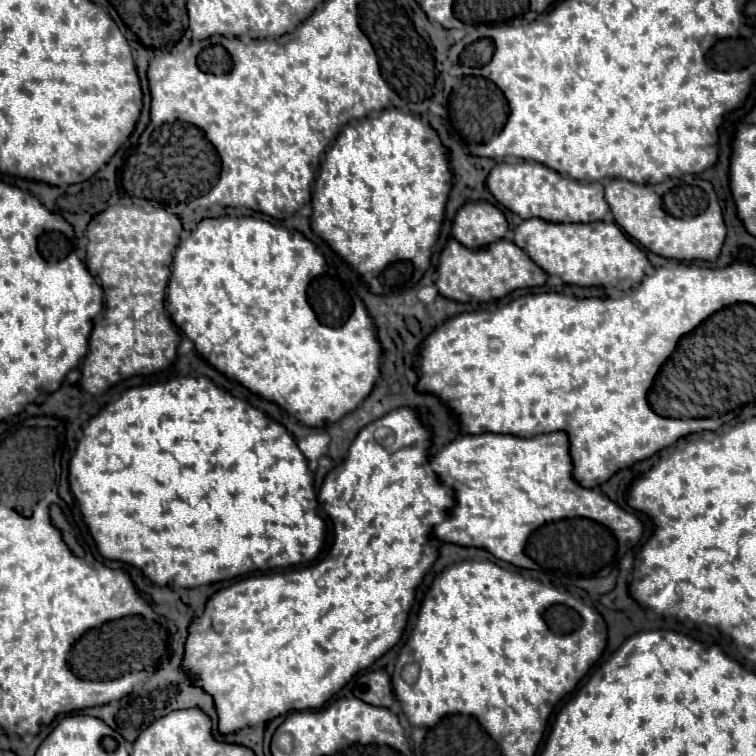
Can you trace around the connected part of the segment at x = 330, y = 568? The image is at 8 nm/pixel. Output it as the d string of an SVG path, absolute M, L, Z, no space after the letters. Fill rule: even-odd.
M402 407L402 409L394 409L388 415L384 415L382 419L366 425L358 437L354 439L354 443L348 449L348 457L344 459L342 465L334 467L326 477L324 483L320 487L318 493L318 503L322 505L322 509L326 511L326 515L332 519L334 525L334 543L330 553L314 565L308 567L300 567L300 569L290 569L284 573L268 573L268 575L252 575L252 577L244 577L236 583L232 583L230 587L224 587L220 591L216 591L204 607L204 613L200 617L196 617L190 627L188 627L188 637L184 643L184 663L180 667L184 667L184 671L188 671L188 675L192 675L192 679L196 679L196 683L200 683L200 689L208 695L212 695L214 699L214 707L218 713L218 731L222 735L232 735L244 727L254 727L258 723L266 723L268 719L276 719L278 715L286 715L290 711L308 711L308 709L320 709L332 695L336 695L358 671L370 667L378 657L382 657L388 649L392 649L396 645L396 641L400 639L404 627L406 627L406 619L408 619L408 611L414 603L414 593L416 587L420 585L424 573L428 571L428 567L436 561L438 557L438 549L436 549L436 541L430 537L430 531L434 525L442 523L448 517L448 509L454 505L454 497L452 493L438 481L438 477L428 469L428 461L426 461L426 451L430 447L430 429L422 427L418 421L418 415L414 409ZM378 427L388 427L394 431L394 443L390 447L382 447L376 443L374 439L374 431Z

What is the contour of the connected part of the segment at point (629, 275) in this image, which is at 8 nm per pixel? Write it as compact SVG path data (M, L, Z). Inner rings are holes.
M526 219L522 221L514 231L514 243L528 253L528 257L548 275L558 275L564 283L578 285L578 287L608 287L614 285L616 275L616 287L620 291L628 291L636 287L642 277L646 275L648 259L644 251L640 251L632 241L626 239L622 229L616 223L548 223L542 219Z

